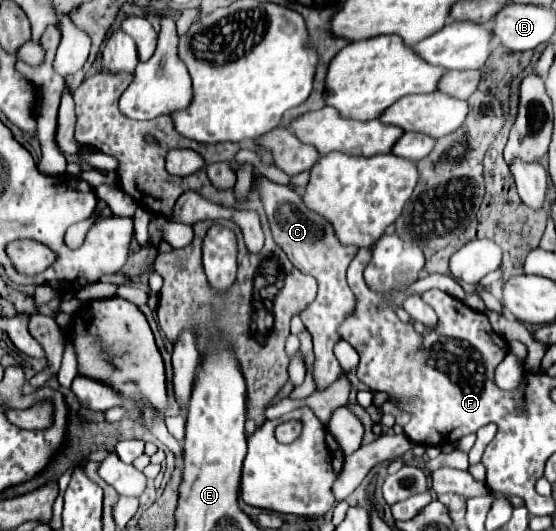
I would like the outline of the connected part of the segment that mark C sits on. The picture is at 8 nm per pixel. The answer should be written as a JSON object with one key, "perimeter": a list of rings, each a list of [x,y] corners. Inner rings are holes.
{"perimeter":[[[259,179],[259,197],[273,233],[273,241],[287,253],[289,261],[303,271],[305,275],[311,275],[317,279],[317,297],[299,313],[303,325],[307,331],[313,335],[313,351],[315,351],[315,361],[313,361],[313,381],[315,381],[315,391],[327,389],[341,371],[339,361],[333,355],[333,345],[339,341],[337,327],[343,323],[349,311],[355,307],[355,297],[345,281],[345,271],[351,263],[351,259],[357,255],[357,247],[343,247],[333,235],[333,229],[329,223],[323,221],[323,217],[315,215],[309,211],[301,197],[279,183],[273,183],[269,179]]]}

